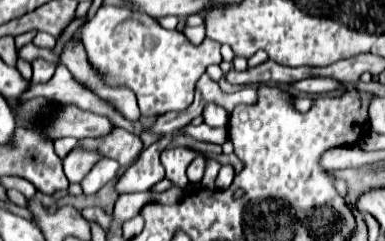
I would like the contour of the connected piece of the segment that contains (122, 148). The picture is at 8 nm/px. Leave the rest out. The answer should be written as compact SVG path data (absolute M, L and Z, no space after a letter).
M119 127L111 135L107 135L107 139L83 139L81 145L85 149L101 151L105 157L117 159L119 165L131 165L143 147L137 135Z

